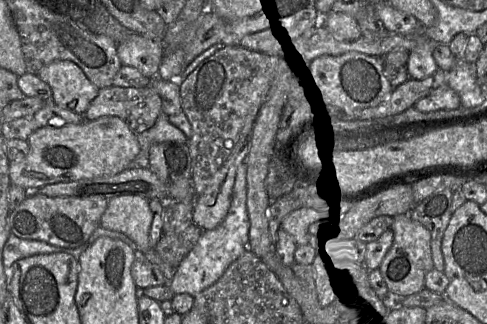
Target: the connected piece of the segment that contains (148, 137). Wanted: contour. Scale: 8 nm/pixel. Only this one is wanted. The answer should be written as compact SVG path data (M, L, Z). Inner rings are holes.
M162 112L151 128L137 134L137 140L140 146L140 153L132 162L132 167L130 168L148 167L148 153L153 144L162 142L187 143L185 134L179 128L172 125L168 117Z

